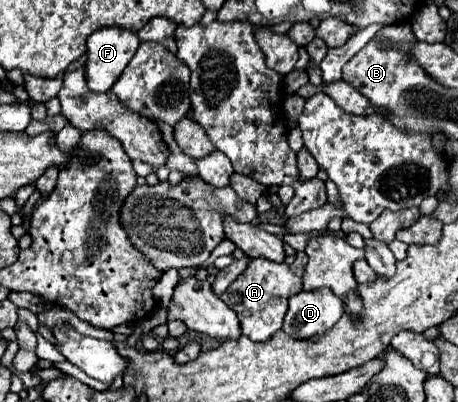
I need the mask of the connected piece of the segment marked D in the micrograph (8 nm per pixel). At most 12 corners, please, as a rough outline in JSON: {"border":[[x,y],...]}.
{"border":[[327,288],[289,298],[283,332],[309,340],[329,332],[343,302]]}

